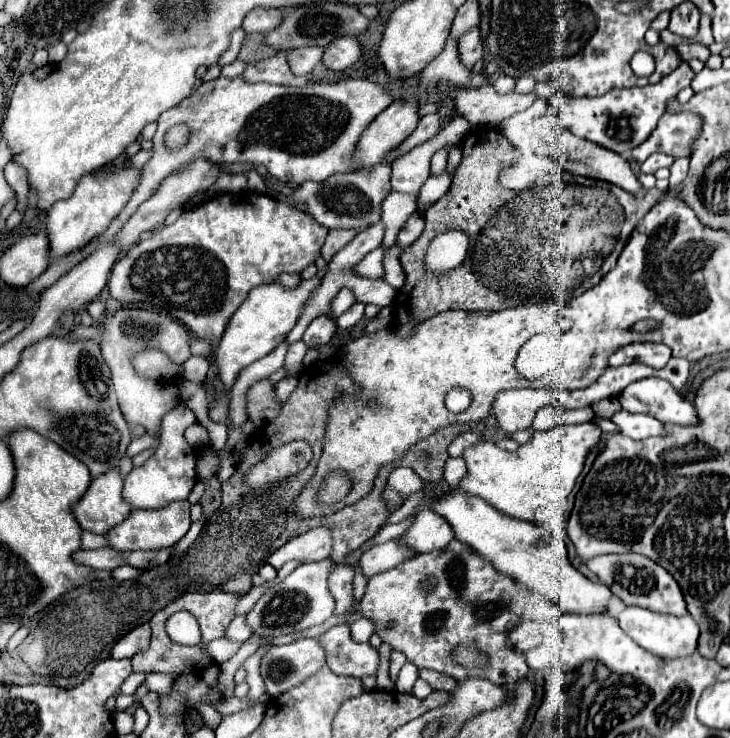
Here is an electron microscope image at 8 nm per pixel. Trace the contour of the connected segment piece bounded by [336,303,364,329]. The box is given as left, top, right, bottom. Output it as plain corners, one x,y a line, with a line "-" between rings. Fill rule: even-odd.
356,303
354,307
350,307
348,311
344,311
340,317
338,317
338,327
342,327
342,329
348,329
348,327
352,327
352,325
356,325
360,319
362,319
362,315
364,315
364,305
362,303

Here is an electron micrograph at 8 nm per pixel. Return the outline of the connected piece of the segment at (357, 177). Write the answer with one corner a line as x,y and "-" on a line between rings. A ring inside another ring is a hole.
382,163
370,171
350,171
350,173
338,173
332,175
324,183
306,181
302,183
294,193
292,201
306,203
310,215
322,223
328,229
354,229
362,231
374,223
380,223
382,215
382,201
390,193
390,163

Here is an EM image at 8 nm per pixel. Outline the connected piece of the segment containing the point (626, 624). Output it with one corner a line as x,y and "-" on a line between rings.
626,607
618,615
618,623
626,635
630,635
642,649
662,657
662,659
678,659
678,657
688,657
698,651
698,623
690,617
674,617
674,615
664,615
664,613
654,613
642,607

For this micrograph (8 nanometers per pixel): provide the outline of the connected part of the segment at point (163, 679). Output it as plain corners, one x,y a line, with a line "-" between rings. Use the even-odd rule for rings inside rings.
148,673
146,681
144,681
148,691
156,691
156,693
160,693
160,691
168,693
170,691
170,683
172,683
172,677
164,675
164,673

